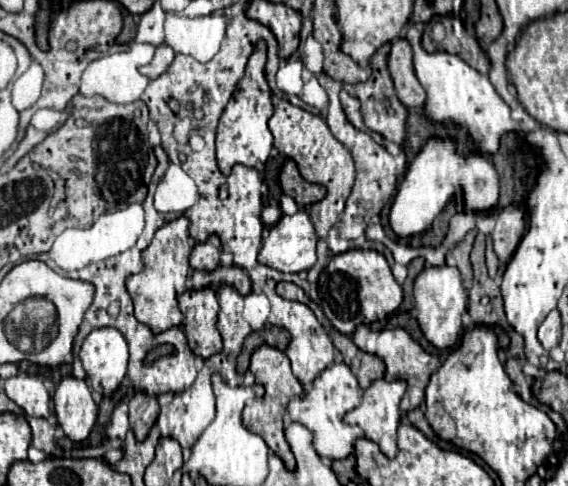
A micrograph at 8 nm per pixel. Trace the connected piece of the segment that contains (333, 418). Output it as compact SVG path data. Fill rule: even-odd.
M331 364L327 370L323 370L323 374L319 374L319 378L313 380L313 388L305 394L305 398L291 400L287 410L295 422L301 422L315 434L313 446L319 456L341 460L353 452L353 442L363 436L363 430L359 430L359 426L349 426L343 422L343 416L355 406L359 406L359 402L361 402L361 388L349 366Z

